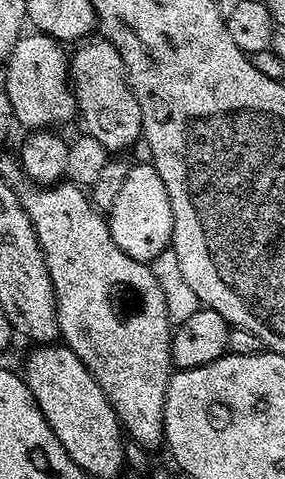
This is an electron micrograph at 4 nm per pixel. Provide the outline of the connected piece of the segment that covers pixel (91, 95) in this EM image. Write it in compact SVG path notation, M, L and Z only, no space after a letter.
M98 35L83 40L78 47L68 57L68 80L74 90L74 103L80 121L82 117L89 137L104 143L107 154L125 154L125 149L132 148L137 141L139 144L142 137L142 116L140 103L136 103L136 95L132 95L130 85L126 82L120 51L116 51L111 41Z

